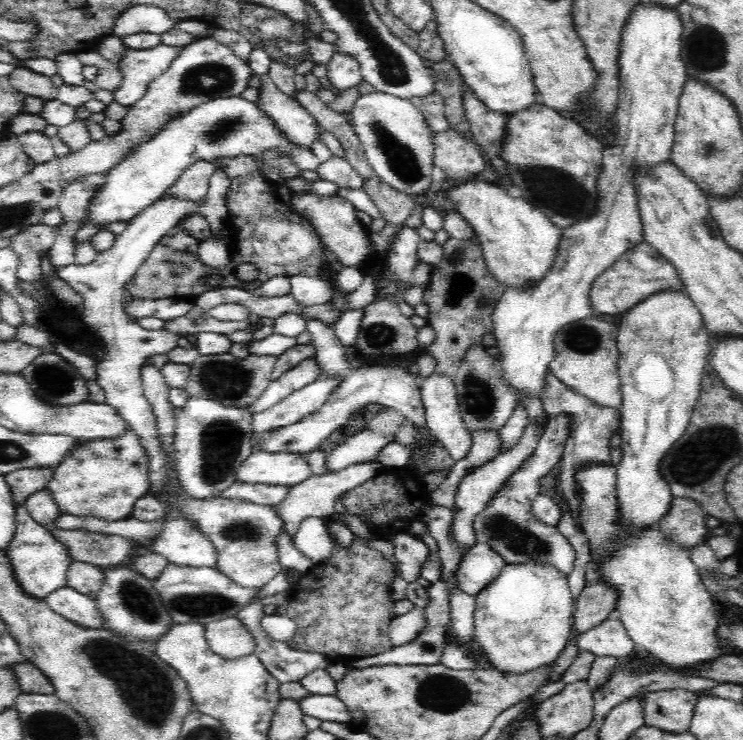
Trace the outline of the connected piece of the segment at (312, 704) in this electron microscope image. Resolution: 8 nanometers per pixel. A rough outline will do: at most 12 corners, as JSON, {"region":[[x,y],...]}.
{"region":[[336,695],[298,700],[302,712],[320,720],[352,723]]}

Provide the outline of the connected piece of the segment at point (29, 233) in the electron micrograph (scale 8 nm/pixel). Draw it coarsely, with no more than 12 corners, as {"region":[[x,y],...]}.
{"region":[[40,223],[10,238],[20,259],[17,276],[34,284],[44,278],[41,254],[50,250],[56,228]]}

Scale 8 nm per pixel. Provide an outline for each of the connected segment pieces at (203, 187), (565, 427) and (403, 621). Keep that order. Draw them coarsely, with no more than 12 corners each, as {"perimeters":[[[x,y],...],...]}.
{"perimeters":[[[199,160],[186,168],[164,197],[202,202],[214,161]],[[572,417],[548,419],[534,454],[474,520],[477,543],[507,564],[577,557],[556,525],[532,513],[561,462]],[[419,607],[395,615],[389,628],[393,646],[412,642],[426,630],[426,614]]]}

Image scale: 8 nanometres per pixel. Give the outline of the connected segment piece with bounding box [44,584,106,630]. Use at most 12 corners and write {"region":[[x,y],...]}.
{"region":[[67,584],[44,601],[78,626],[106,629],[95,599]]}

